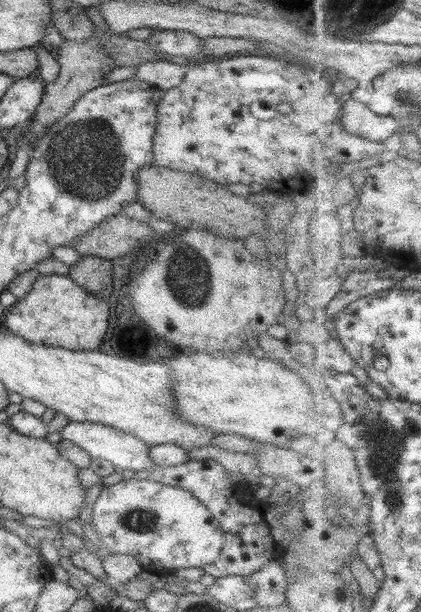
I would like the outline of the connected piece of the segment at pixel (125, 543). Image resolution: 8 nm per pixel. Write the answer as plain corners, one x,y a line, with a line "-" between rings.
132,477
104,485
92,506
90,525
100,537
104,553
136,557
142,569
156,575
185,568
202,569
216,560
223,545
223,530
201,502
183,488
166,486
150,478
139,480

